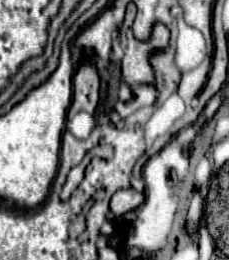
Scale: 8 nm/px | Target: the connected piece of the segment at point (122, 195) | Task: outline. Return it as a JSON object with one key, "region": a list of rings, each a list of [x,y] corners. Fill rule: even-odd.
{"region":[[[118,189],[112,199],[110,199],[110,211],[114,213],[114,217],[122,217],[128,211],[138,209],[144,203],[144,193],[130,189]]]}

